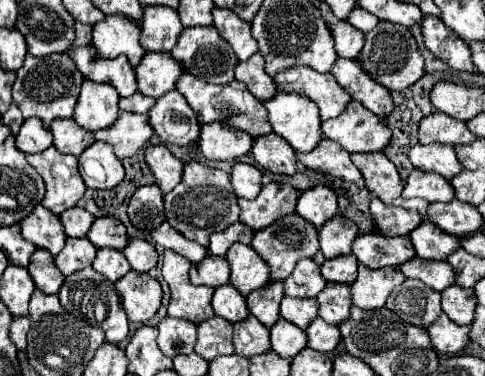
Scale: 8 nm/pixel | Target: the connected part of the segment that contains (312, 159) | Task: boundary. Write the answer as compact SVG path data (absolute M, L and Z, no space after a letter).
M321 138L319 146L315 146L315 150L297 154L297 160L311 170L319 170L319 172L331 174L331 176L347 180L347 182L363 180L361 172L353 166L353 162L349 158L349 152L343 150L337 142L333 142L329 138Z

